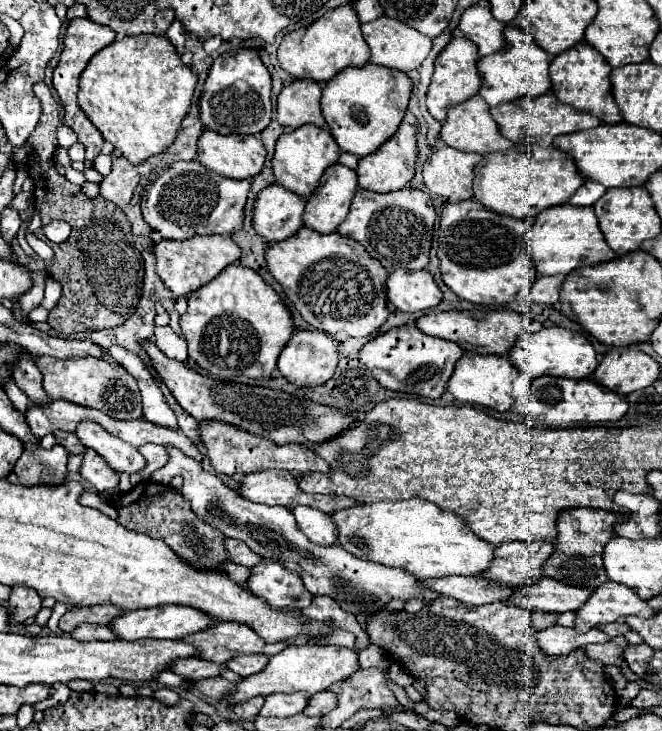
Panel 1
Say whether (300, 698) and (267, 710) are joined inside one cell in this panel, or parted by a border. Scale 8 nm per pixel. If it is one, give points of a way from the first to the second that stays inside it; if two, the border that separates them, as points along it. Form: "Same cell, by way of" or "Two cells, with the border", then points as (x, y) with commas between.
Same cell, by way of (296, 705)

